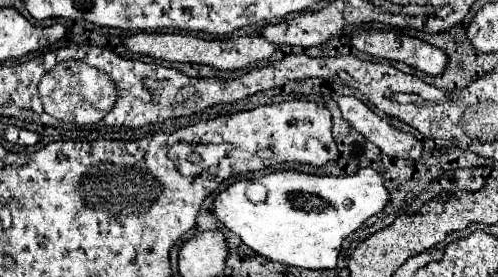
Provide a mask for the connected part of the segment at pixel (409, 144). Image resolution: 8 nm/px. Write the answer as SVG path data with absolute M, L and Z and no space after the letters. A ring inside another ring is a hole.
M343 95L337 101L343 119L357 133L375 143L385 155L395 159L419 159L421 157L421 141L417 141L411 133L399 131L389 125L385 119L375 115L361 99Z

